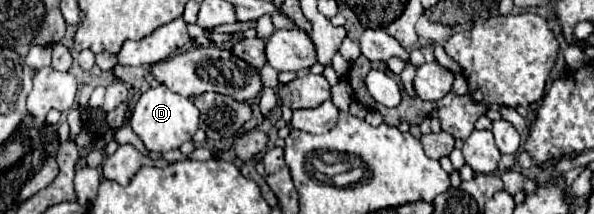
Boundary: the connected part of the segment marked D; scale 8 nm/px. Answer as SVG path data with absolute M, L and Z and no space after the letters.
M159 84L143 92L141 98L135 102L135 108L129 116L129 126L141 138L147 150L167 152L179 148L183 142L189 142L193 138L199 128L199 110L195 108L191 98L179 96L171 92L165 84Z

